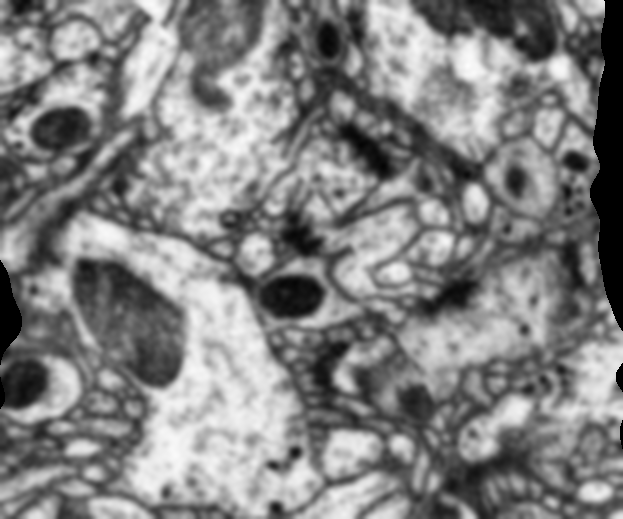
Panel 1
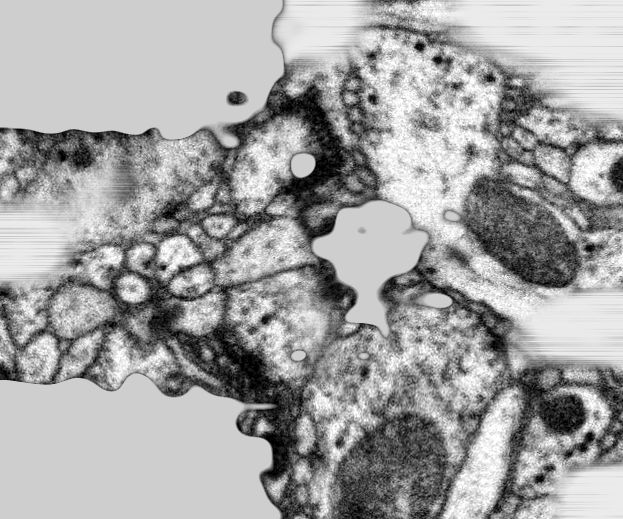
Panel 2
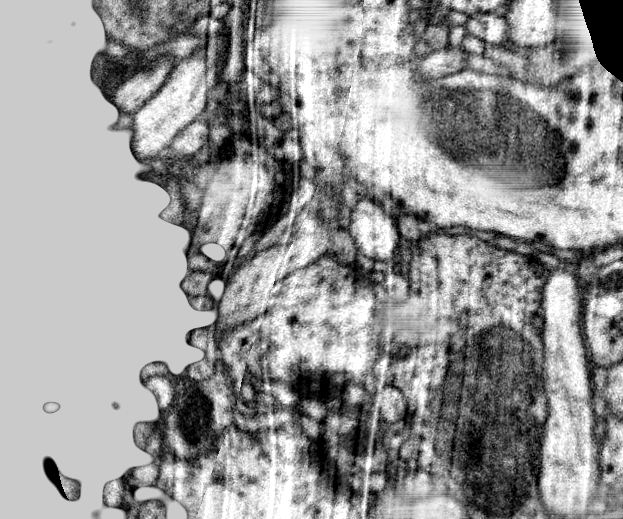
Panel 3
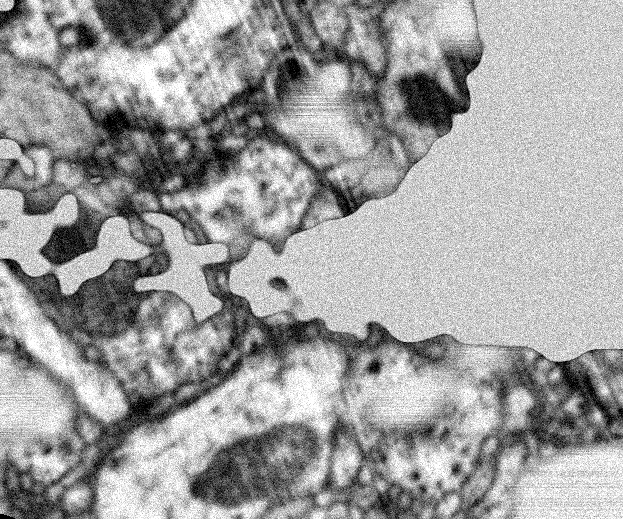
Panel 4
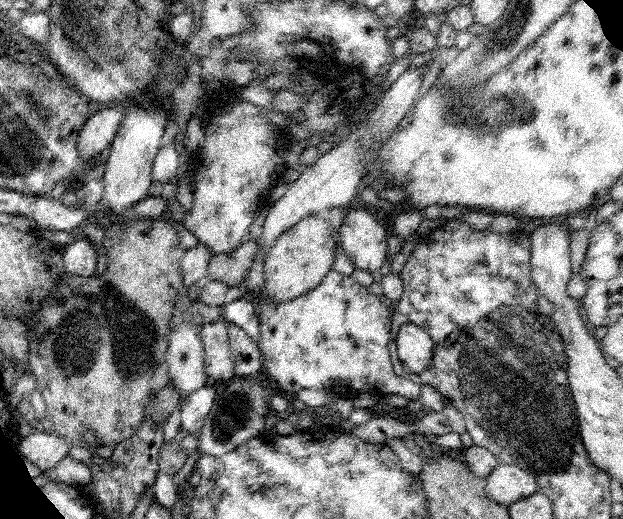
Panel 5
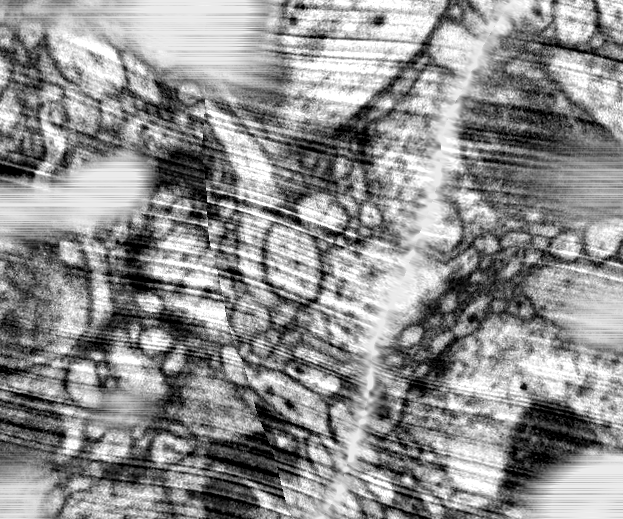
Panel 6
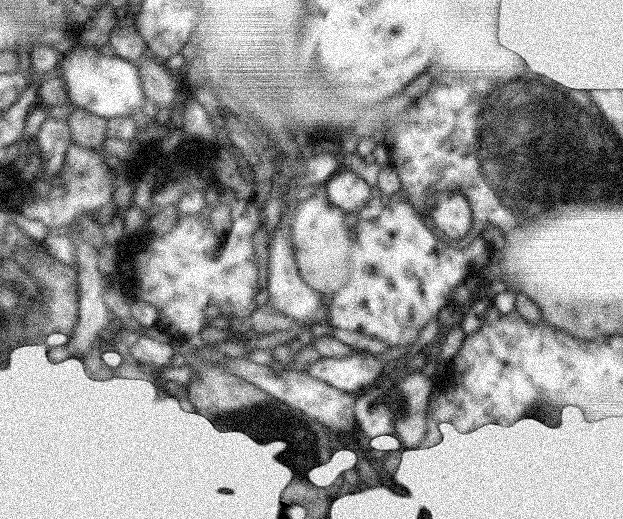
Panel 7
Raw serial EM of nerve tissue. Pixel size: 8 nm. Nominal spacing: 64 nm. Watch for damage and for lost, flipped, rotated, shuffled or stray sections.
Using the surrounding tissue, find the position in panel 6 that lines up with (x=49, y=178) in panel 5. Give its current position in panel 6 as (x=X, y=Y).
(x=78, y=427)

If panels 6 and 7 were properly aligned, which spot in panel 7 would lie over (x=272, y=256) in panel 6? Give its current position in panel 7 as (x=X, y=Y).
(x=303, y=245)

